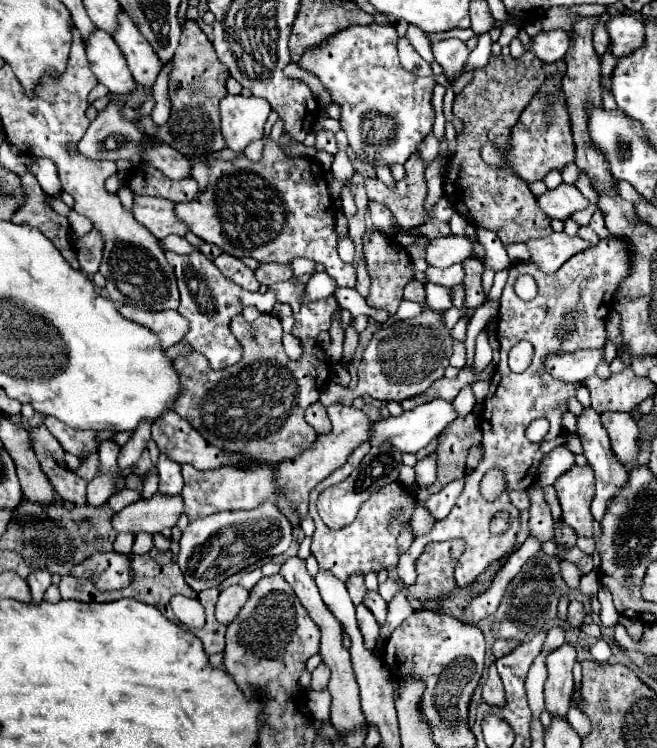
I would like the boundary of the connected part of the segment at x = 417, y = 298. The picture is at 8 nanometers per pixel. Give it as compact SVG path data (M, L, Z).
M414 279L414 281L410 281L408 285L404 288L404 299L409 301L414 301L418 303L425 302L425 285L422 281L418 281L418 279Z

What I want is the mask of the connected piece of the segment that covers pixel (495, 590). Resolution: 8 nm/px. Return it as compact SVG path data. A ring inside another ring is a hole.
M528 537L528 539L524 541L524 545L522 545L516 553L510 555L508 563L506 563L506 565L500 569L500 573L494 577L490 589L488 589L484 595L476 597L476 599L472 601L472 605L466 609L467 622L478 622L480 619L484 619L484 617L488 617L488 615L492 615L492 613L496 611L496 607L498 607L498 603L502 601L504 591L506 591L508 583L512 581L512 577L522 569L522 565L524 565L530 557L536 555L538 549L540 549L540 541L538 541L536 537Z

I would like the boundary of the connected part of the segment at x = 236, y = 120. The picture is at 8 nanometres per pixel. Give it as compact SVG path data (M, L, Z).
M226 95L220 101L222 135L226 145L232 151L242 153L250 141L262 139L268 115L270 105L260 97Z

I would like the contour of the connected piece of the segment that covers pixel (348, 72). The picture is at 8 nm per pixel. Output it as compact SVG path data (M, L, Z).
M370 23L366 27L350 27L326 37L322 43L312 45L300 59L300 69L316 75L328 89L332 103L340 107L340 127L348 135L350 147L370 165L392 165L406 163L408 157L420 147L422 139L432 131L434 109L432 109L432 77L416 77L400 64L396 53L398 33L394 25Z

